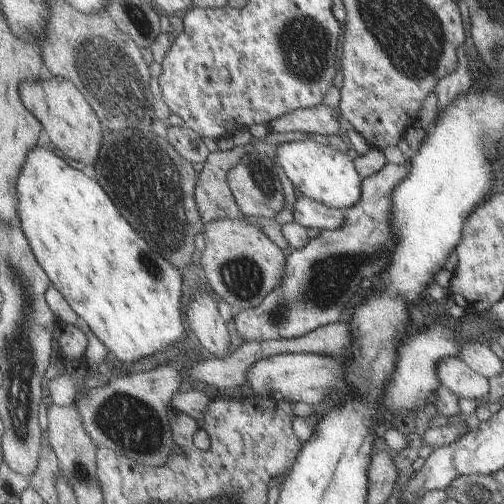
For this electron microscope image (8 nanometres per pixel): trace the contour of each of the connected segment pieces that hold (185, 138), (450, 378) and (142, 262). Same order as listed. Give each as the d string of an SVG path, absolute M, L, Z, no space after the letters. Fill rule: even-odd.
M186 125L180 128L169 126L166 140L173 144L175 152L179 152L182 158L193 164L205 164L209 160L211 151L207 148L207 144L195 130Z
M441 358L437 362L437 380L457 399L478 402L488 396L487 379L470 370L459 358Z
M37 146L29 152L29 158L19 174L17 194L17 210L23 222L21 228L51 285L63 294L83 323L119 363L132 364L161 353L181 342L187 332L193 342L191 329L185 326L185 312L181 304L183 278L179 270L163 254L149 248L149 244L133 230L109 194L90 174L67 164L55 154L53 148Z

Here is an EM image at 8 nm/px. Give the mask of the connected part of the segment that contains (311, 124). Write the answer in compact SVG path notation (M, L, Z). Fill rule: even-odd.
M319 105L310 108L301 108L295 110L293 114L281 116L273 120L269 126L266 126L268 132L302 132L315 133L321 135L334 134L337 136L339 130L342 130L338 123L338 116L342 116L339 107Z

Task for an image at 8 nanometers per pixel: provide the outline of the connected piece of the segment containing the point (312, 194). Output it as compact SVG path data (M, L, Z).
M315 140L283 142L276 149L276 159L292 185L302 195L329 207L347 210L359 199L359 176L347 152L341 152Z

